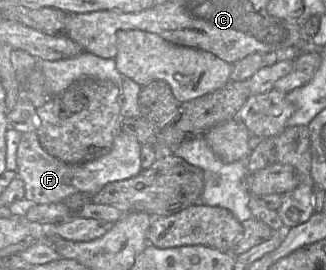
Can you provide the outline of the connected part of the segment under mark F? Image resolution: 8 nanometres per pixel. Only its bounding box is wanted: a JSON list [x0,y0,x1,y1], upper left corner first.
[17,131,142,204]

